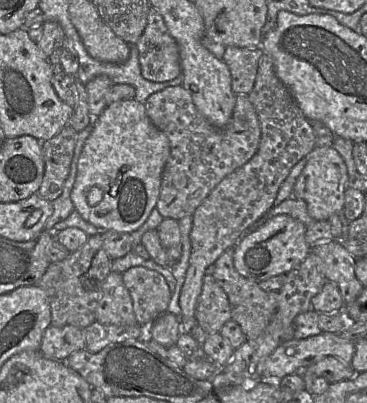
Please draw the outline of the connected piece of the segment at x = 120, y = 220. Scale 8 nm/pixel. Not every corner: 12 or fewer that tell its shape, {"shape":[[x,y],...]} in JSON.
{"shape":[[144,103],[107,105],[77,162],[74,209],[132,233],[156,207],[169,140]]}

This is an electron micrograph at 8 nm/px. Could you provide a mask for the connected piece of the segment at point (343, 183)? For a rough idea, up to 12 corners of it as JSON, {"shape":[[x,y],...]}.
{"shape":[[333,146],[315,147],[294,185],[315,220],[343,211],[349,178]]}

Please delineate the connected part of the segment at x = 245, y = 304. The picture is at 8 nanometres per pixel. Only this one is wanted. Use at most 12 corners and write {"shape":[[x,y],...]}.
{"shape":[[227,249],[207,271],[247,340],[276,313],[279,292],[239,274]]}

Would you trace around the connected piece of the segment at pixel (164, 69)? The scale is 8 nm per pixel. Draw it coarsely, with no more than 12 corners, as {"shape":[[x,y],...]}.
{"shape":[[151,6],[136,47],[142,76],[167,82],[181,74],[179,48]]}

